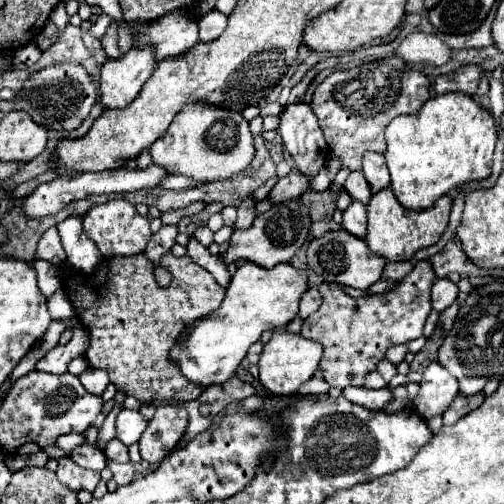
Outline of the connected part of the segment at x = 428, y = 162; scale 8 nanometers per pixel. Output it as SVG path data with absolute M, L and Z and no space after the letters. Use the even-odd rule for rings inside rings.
M450 92L432 96L414 114L394 118L386 126L384 138L388 144L386 166L398 202L408 210L426 210L454 186L490 176L496 124L490 110L474 98Z

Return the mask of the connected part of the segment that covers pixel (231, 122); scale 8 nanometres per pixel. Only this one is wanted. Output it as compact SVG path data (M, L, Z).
M190 104L170 124L170 128L150 146L154 164L168 174L188 176L198 184L226 182L244 172L254 158L254 140L248 122L238 112L210 108L210 104Z

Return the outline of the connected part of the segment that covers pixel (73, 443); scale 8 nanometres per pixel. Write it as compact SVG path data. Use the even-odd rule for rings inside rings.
M62 434L62 436L58 436L56 446L58 446L60 450L64 450L64 452L70 452L70 448L76 448L76 446L82 444L82 442L84 442L82 434Z

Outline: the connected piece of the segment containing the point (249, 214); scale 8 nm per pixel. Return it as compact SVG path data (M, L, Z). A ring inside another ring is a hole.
M244 198L242 200L242 204L238 206L238 218L236 218L236 222L234 222L234 230L246 230L246 228L250 228L250 224L252 224L252 220L256 218L256 214L254 214L254 202L250 200L250 198Z

